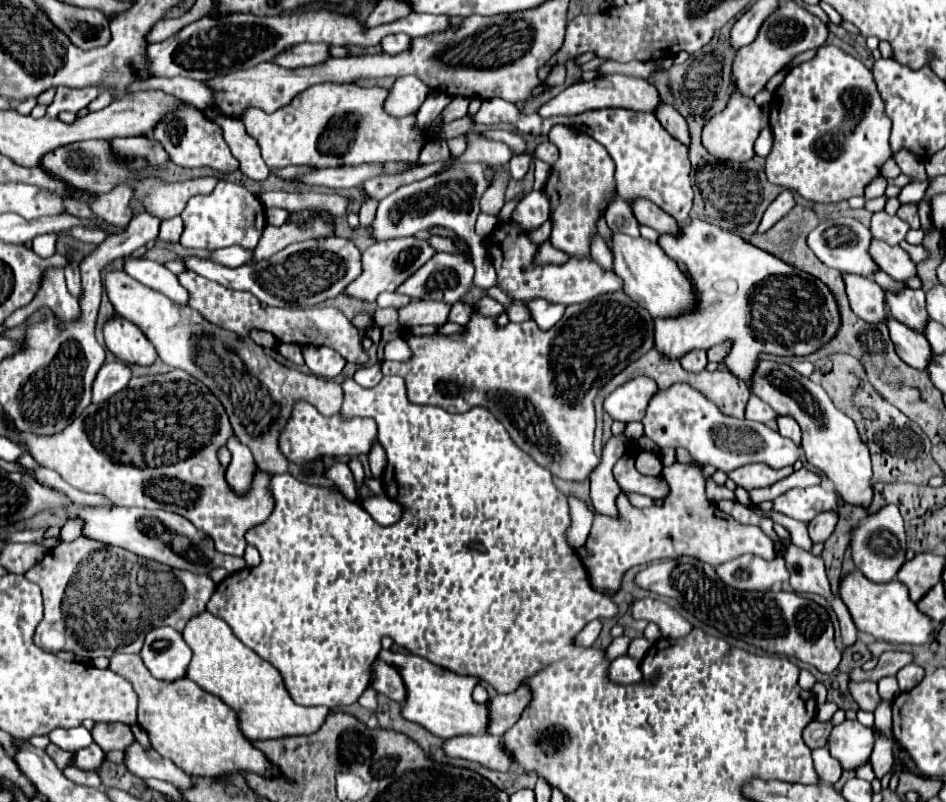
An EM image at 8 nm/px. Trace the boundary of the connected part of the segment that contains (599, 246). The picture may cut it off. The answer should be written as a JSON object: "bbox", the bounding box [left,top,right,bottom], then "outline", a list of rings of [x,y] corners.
{"bbox":[592,235,614,271],"outline":[[[596,235],[592,239],[592,259],[600,267],[604,267],[606,271],[614,271],[614,255],[612,255],[612,249],[610,249],[610,245],[600,235]]]}

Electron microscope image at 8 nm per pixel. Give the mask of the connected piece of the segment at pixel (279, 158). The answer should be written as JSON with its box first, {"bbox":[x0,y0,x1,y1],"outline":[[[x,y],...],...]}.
{"bbox":[240,83,424,169],"outline":[[[318,83],[298,93],[286,107],[274,113],[246,109],[240,121],[246,125],[260,149],[268,169],[288,165],[336,167],[368,161],[416,161],[424,145],[424,131],[414,127],[414,115],[394,119],[382,111],[388,89]]]}

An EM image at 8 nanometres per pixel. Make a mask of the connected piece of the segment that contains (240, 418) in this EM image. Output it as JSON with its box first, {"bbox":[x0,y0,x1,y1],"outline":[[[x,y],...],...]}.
{"bbox":[106,271,342,473],"outline":[[[124,271],[106,273],[106,291],[116,313],[136,323],[154,343],[160,359],[200,379],[222,401],[240,443],[248,445],[258,467],[270,473],[286,473],[288,459],[280,453],[278,437],[286,427],[294,405],[304,399],[324,417],[336,415],[342,405],[342,387],[324,377],[290,369],[270,355],[250,337],[234,335],[206,323],[192,307],[172,303],[166,295],[130,279]]]}

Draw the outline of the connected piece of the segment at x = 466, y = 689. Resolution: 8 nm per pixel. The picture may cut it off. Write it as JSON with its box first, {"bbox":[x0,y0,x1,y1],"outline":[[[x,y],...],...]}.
{"bbox":[380,651,490,739],"outline":[[[382,651],[380,659],[384,659],[388,665],[398,669],[398,673],[404,679],[406,685],[406,701],[402,715],[414,723],[420,723],[430,733],[450,739],[458,735],[478,735],[488,731],[488,709],[490,703],[476,703],[472,699],[474,685],[480,683],[480,677],[476,675],[458,675],[450,669],[444,669],[440,665],[434,665],[432,661],[418,657],[418,655],[404,655],[394,651]]]}

